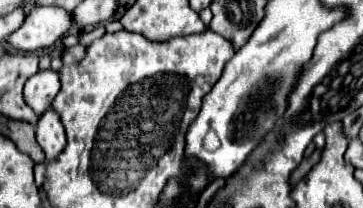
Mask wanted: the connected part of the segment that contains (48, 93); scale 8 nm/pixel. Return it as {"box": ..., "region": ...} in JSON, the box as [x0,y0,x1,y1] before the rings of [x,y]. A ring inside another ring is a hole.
{"box":[24,69,60,115],"region":[[[46,69],[38,71],[28,79],[24,87],[24,101],[36,111],[36,115],[42,115],[46,109],[50,109],[56,93],[60,91],[60,75],[58,71]]]}

